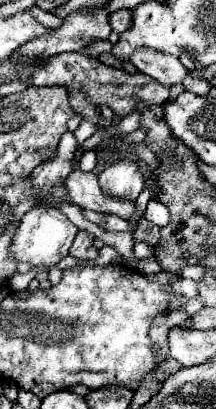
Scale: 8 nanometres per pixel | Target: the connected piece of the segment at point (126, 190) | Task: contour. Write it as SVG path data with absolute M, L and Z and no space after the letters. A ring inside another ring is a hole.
M130 158L110 164L98 178L106 194L128 198L128 200L136 200L142 188L146 186L146 176L140 172L138 162Z

